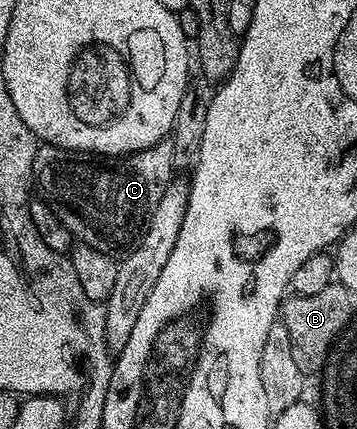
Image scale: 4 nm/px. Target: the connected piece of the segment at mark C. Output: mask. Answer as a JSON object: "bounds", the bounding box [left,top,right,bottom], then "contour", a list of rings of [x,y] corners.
{"bounds":[33,137,175,257],"contour":[[[170,137],[143,151],[121,156],[120,161],[111,162],[114,163],[111,167],[106,164],[109,162],[105,158],[95,157],[85,151],[66,151],[63,147],[42,145],[38,148],[34,162],[33,186],[48,209],[60,217],[62,224],[74,234],[81,246],[118,257],[133,251],[144,237],[152,221],[152,213],[156,213],[156,205],[160,205],[160,197],[164,197],[164,189],[168,189],[175,178],[173,155],[173,141]]]}

